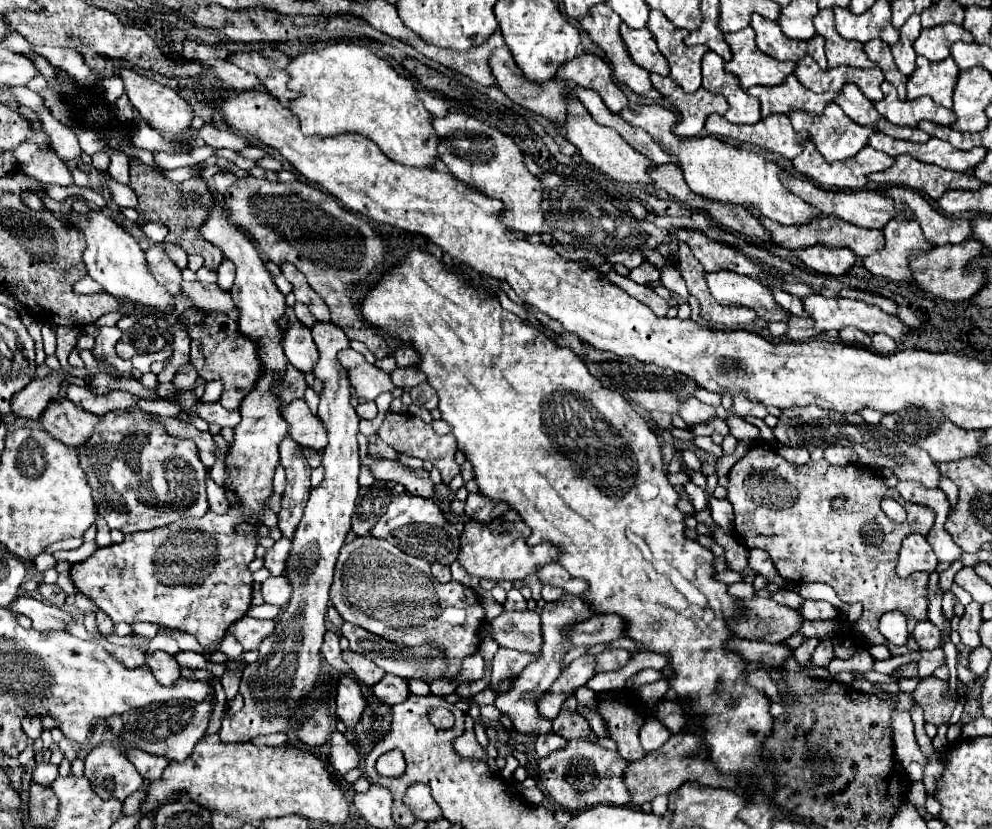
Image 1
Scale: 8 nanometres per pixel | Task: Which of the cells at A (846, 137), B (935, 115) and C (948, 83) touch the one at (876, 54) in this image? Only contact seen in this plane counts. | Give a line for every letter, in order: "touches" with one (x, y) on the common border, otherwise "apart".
A: apart
B: touches (895, 91)
C: touches (906, 89)

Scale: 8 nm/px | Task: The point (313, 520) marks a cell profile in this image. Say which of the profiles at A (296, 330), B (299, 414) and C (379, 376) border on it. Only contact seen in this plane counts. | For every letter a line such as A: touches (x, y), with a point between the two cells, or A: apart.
A: touches (316, 348)
B: touches (326, 430)
C: touches (346, 368)

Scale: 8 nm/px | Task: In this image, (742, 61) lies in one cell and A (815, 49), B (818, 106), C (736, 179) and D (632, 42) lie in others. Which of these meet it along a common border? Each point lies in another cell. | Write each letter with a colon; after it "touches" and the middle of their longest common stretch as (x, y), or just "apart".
A: touches (767, 54)
B: touches (771, 85)
C: apart
D: apart

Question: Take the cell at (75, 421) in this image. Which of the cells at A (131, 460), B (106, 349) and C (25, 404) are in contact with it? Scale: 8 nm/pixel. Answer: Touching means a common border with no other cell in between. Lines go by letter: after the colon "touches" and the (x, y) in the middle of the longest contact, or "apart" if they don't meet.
A: touches (90, 435)
B: apart
C: touches (46, 406)

